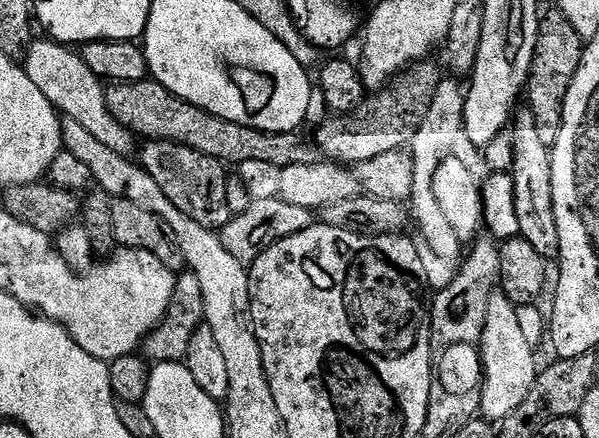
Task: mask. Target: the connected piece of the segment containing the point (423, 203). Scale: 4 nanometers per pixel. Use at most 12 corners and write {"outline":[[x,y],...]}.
{"outline":[[443,79],[413,136],[408,204],[420,240],[453,261],[463,243],[433,180],[465,127],[466,90]]}

